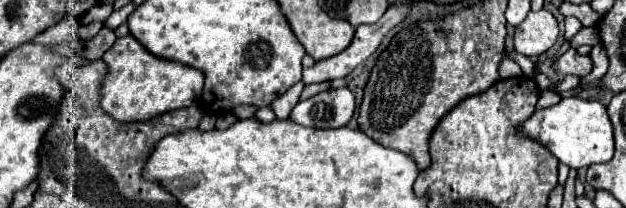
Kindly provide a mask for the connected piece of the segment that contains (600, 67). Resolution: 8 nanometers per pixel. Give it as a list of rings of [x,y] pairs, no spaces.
[[[601,44],[593,46],[591,56],[593,56],[593,58],[591,58],[591,60],[593,60],[593,70],[583,78],[583,82],[585,82],[585,84],[591,84],[591,82],[595,82],[595,80],[603,78],[603,74],[607,72],[607,66],[609,66],[607,54],[605,54],[605,50],[603,50],[603,46],[601,46]]]

